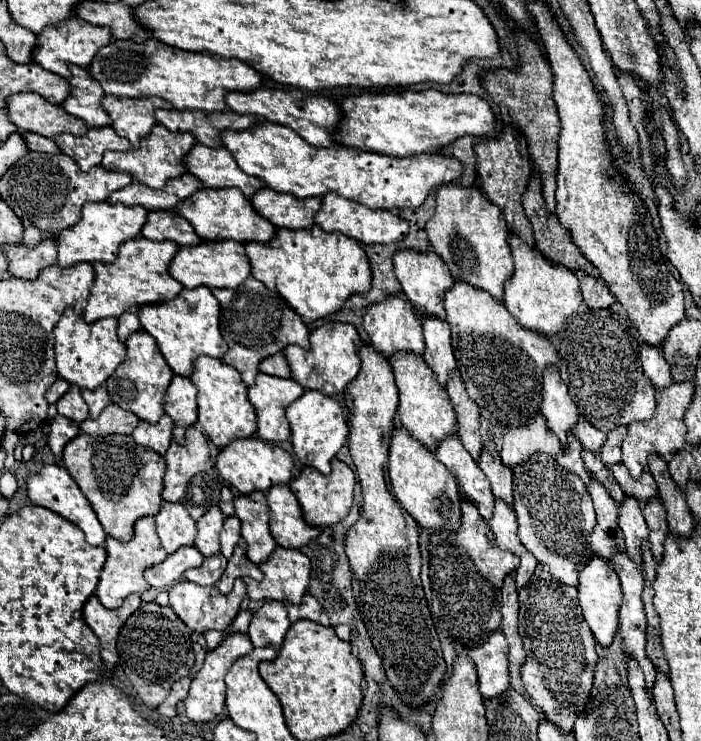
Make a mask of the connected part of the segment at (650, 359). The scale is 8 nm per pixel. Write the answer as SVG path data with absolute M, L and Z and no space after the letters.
M644 343L642 349L640 349L640 361L642 361L646 377L652 379L656 389L668 387L672 377L670 377L670 367L668 367L666 359L662 357L662 347Z

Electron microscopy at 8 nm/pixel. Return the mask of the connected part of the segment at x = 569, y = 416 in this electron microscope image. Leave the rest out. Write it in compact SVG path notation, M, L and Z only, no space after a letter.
M548 365L542 373L540 413L546 417L548 427L560 437L562 445L566 445L566 433L578 423L578 409L554 365Z

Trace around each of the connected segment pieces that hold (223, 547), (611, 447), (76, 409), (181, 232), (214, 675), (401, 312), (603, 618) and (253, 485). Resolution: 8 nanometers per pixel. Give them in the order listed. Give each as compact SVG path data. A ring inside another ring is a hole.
M226 517L224 519L224 527L222 527L222 533L220 533L220 553L230 559L232 555L232 549L234 545L238 543L240 539L240 523L238 523L238 517Z
M616 427L610 431L610 435L606 437L602 449L600 449L600 457L604 461L606 467L612 467L616 463L620 463L620 443L626 437L626 427Z
M70 387L68 393L56 403L56 407L58 407L60 415L64 415L76 423L82 423L88 417L88 407L82 399L80 389L76 389L76 387Z
M150 211L140 235L152 241L174 241L176 245L198 245L202 241L192 225L174 211Z
M226 633L226 639L220 643L220 647L214 649L214 651L208 651L206 661L204 661L200 673L196 675L196 679L192 681L190 693L188 693L186 701L184 701L184 705L186 705L186 717L188 717L194 725L210 723L212 719L216 719L216 717L222 715L222 711L224 711L224 695L226 695L224 677L226 677L228 669L232 667L234 659L246 655L246 653L252 651L252 649L254 649L254 647L252 647L248 635L242 635L242 633L232 633L232 635L228 635L228 633Z
M404 293L388 295L382 301L368 305L366 313L364 313L364 329L368 331L372 345L386 357L390 357L396 351L412 351L412 353L418 353L418 355L424 351L420 317L414 311L414 307L408 303Z
M592 555L590 561L580 569L578 577L578 603L584 611L586 623L590 625L594 637L602 645L610 645L614 639L614 633L618 629L618 607L622 603L622 589L620 589L620 579L612 567L612 563L604 557Z
M256 437L234 439L226 447L222 447L222 451L216 457L218 473L224 477L224 481L228 481L232 487L236 487L242 495L250 495L252 489L268 491L268 487L272 487L272 485L290 483L292 467L294 467L294 461L292 461L290 453L286 453L284 449L280 449L272 443L264 443Z

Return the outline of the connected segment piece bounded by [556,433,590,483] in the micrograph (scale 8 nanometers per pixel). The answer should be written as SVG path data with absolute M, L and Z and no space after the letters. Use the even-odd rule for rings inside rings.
M568 433L568 445L562 447L562 451L558 453L556 461L558 461L562 467L566 467L568 471L578 473L578 477L580 477L584 483L588 483L588 481L590 481L590 475L588 475L588 471L586 471L586 467L584 467L584 463L582 463L580 451L582 451L582 445L578 443L578 439L576 439L572 433Z

